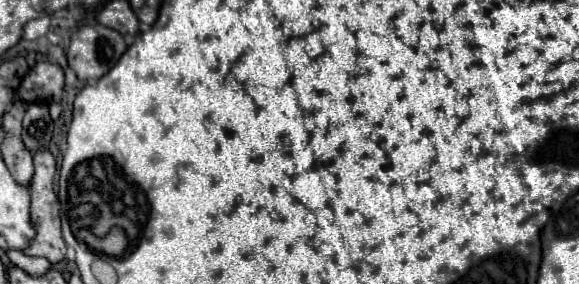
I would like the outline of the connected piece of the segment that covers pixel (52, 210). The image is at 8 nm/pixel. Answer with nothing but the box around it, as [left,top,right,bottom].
[22,150,66,264]

